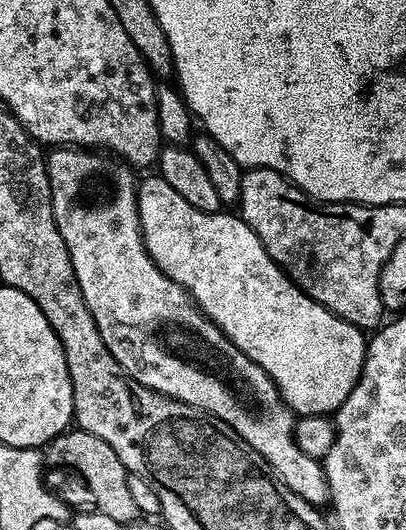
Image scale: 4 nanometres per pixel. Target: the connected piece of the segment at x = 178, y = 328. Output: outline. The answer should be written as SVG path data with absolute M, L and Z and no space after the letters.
M82 146L52 147L46 153L45 159L47 161L47 177L51 187L53 218L57 222L57 230L61 230L61 238L65 238L65 246L69 250L69 258L73 262L73 270L77 274L81 294L85 298L85 306L89 306L89 314L93 314L93 322L97 322L97 330L101 334L105 346L113 354L113 358L117 358L117 362L124 372L132 380L144 384L146 388L152 388L154 392L160 392L162 396L167 396L171 400L180 400L183 404L188 404L209 413L211 416L216 416L221 422L225 422L230 428L237 430L239 439L249 446L253 446L253 450L257 450L257 454L261 454L261 458L265 458L265 462L271 467L271 471L275 473L280 484L289 486L289 490L293 490L293 494L297 494L309 505L326 505L329 500L329 493L327 479L323 474L323 465L316 457L305 454L305 450L301 450L301 446L294 440L297 417L283 403L279 388L275 381L271 379L271 375L261 366L257 366L257 362L253 362L244 352L237 350L235 343L200 310L199 305L187 293L187 289L182 284L177 283L176 280L170 280L166 273L155 265L151 255L147 253L147 248L143 244L143 233L139 231L139 189L137 187L136 169L114 154L108 154L103 150L88 150Z

